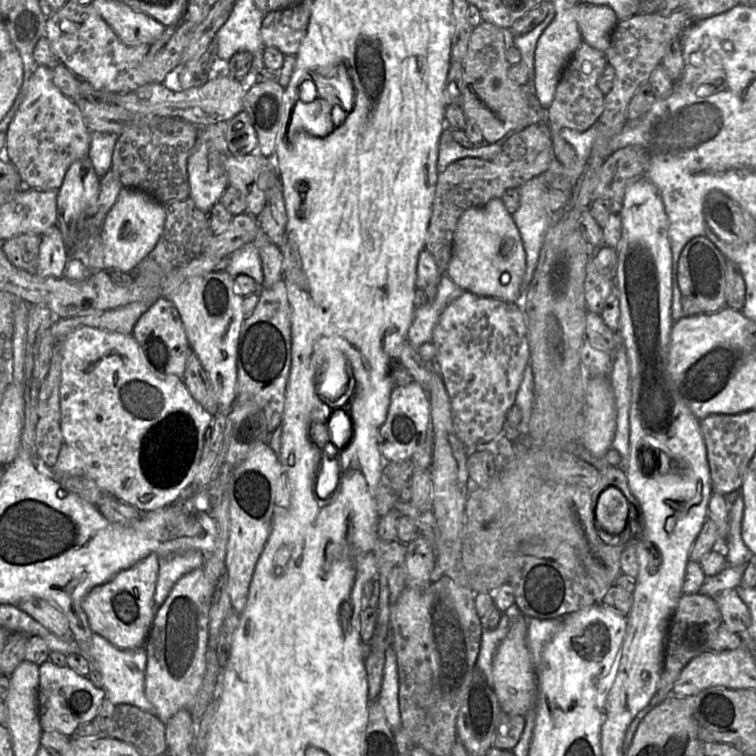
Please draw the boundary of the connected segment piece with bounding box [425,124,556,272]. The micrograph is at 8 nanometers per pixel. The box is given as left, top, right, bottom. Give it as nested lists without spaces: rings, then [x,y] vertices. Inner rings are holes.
[[[535,124],[509,134],[508,138],[498,141],[501,149],[494,158],[462,158],[438,175],[425,250],[433,255],[441,272],[445,272],[451,258],[458,219],[467,209],[484,205],[493,198],[502,198],[508,189],[517,189],[531,178],[542,175],[556,158],[547,126]]]

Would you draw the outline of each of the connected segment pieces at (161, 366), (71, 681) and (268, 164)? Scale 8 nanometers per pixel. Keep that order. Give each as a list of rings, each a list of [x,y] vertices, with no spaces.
[[[158,298],[139,318],[131,335],[140,346],[146,366],[158,377],[182,378],[186,362],[193,352],[175,305],[166,298]]]
[[[51,661],[39,665],[38,711],[42,729],[72,737],[84,724],[93,721],[106,692],[86,676],[81,676],[69,667],[60,667]]]
[[[258,152],[247,155],[227,154],[224,167],[229,185],[240,191],[246,200],[246,214],[257,216],[260,229],[277,247],[283,243],[287,216],[284,204],[283,190],[273,158],[266,158]]]

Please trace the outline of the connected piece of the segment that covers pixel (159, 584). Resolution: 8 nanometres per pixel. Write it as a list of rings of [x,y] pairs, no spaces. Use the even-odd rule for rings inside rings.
[[[186,551],[172,556],[159,557],[159,570],[154,593],[158,608],[167,598],[175,583],[185,574],[204,566],[207,557],[200,551]]]

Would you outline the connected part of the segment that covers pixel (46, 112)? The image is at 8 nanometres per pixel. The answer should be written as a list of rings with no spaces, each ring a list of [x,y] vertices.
[[[37,67],[29,80],[26,97],[6,133],[5,158],[16,167],[26,187],[41,191],[57,191],[69,166],[76,160],[88,158],[92,135],[77,104],[54,85],[52,76],[51,68]]]

